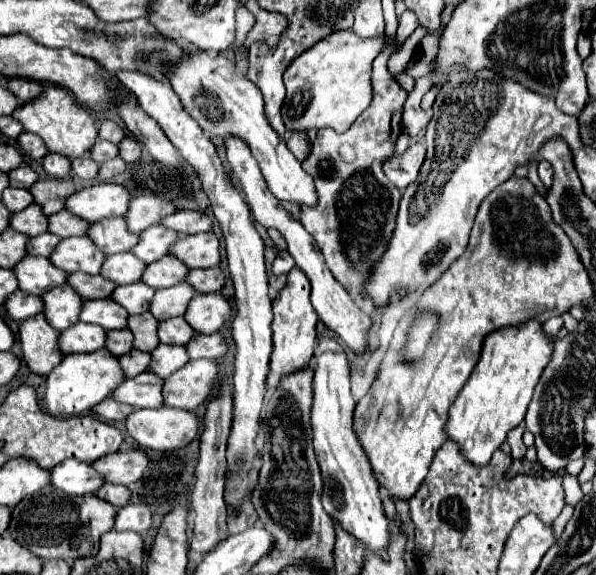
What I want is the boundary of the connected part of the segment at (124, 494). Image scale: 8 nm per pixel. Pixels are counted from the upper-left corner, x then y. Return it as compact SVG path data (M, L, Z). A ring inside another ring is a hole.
M105 484L105 488L101 488L101 492L97 492L97 496L101 496L103 500L107 500L109 504L113 504L115 508L121 508L129 502L131 492L127 486L117 486L117 484Z

